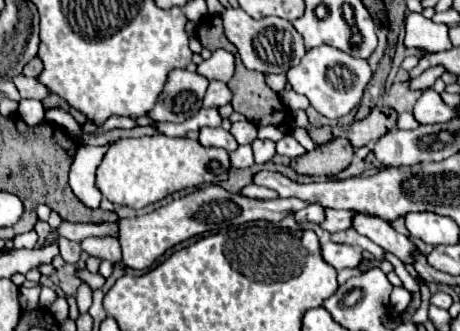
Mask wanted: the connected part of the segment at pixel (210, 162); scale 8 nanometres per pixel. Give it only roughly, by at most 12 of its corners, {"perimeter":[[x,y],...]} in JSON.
{"perimeter":[[164,134],[114,142],[96,172],[144,208],[228,180],[230,156]]}

